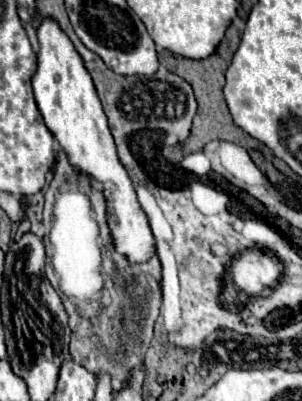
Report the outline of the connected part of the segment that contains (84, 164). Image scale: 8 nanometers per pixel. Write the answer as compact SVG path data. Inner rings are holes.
M46 17L40 23L36 37L40 51L36 55L36 73L32 75L32 87L46 127L58 139L60 147L68 153L70 163L76 169L86 171L92 177L92 187L100 189L106 195L108 225L112 229L116 251L128 255L130 261L148 261L154 249L150 223L136 199L134 185L116 155L116 145L108 129L108 121L94 81L86 71L80 53L76 53L70 37L60 29L60 25L56 25L56 21L52 21L52 17Z

